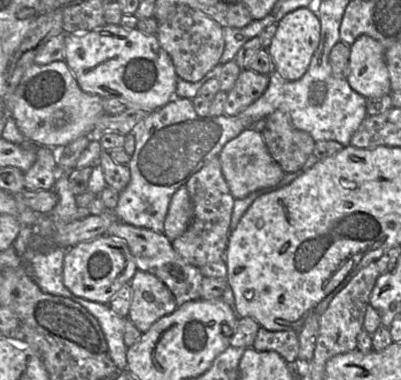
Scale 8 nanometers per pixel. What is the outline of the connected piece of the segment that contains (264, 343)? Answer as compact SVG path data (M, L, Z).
M259 327L253 346L256 351L274 351L285 362L294 362L298 355L298 335L294 331L269 331Z

